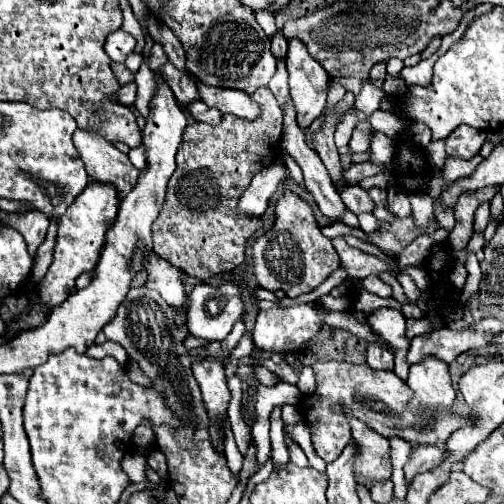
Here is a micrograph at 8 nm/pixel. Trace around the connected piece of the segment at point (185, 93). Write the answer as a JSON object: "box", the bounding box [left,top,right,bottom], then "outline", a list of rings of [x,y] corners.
{"box":[161,61,199,105],"outline":[[[167,61],[167,63],[161,67],[161,75],[163,75],[165,83],[171,87],[171,91],[175,93],[175,97],[177,97],[177,101],[179,101],[181,105],[187,105],[187,103],[199,99],[195,81],[193,81],[187,73],[179,71],[171,61]]]}

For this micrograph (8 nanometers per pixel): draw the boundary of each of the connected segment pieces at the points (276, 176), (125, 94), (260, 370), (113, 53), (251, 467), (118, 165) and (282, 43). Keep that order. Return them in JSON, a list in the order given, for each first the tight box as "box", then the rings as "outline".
[{"box":[237,163,287,217],"outline":[[[273,163],[269,167],[265,167],[263,171],[259,171],[251,185],[247,187],[247,191],[241,195],[239,203],[237,203],[237,213],[245,213],[245,215],[255,215],[261,217],[267,209],[269,199],[273,197],[273,193],[277,191],[277,185],[287,177],[287,169],[279,163]]]},{"box":[113,83,137,107],"outline":[[[127,83],[127,85],[121,85],[119,91],[113,95],[113,99],[121,105],[127,105],[131,107],[135,103],[135,95],[137,95],[137,85],[135,83]]]},{"box":[254,365,275,387],"outline":[[[257,365],[254,367],[254,372],[257,380],[267,387],[273,387],[275,385],[275,377],[273,374],[264,366]]]},{"box":[105,31,135,63],"outline":[[[115,31],[105,41],[105,53],[115,63],[125,63],[125,59],[135,51],[135,39],[125,31]]]},{"box":[237,441,257,485],"outline":[[[251,441],[251,445],[243,457],[243,469],[237,473],[237,483],[247,485],[255,473],[257,473],[257,445],[255,445],[255,441]]]},{"box":[73,129,139,195],"outline":[[[85,129],[73,133],[73,143],[85,163],[85,169],[95,181],[111,181],[123,195],[137,183],[139,171],[131,165],[129,157],[101,135]]]},{"box":[271,31,287,59],"outline":[[[277,31],[277,33],[271,37],[271,51],[273,51],[273,55],[275,55],[277,59],[285,57],[285,53],[287,53],[287,39],[283,37],[281,31]]]}]

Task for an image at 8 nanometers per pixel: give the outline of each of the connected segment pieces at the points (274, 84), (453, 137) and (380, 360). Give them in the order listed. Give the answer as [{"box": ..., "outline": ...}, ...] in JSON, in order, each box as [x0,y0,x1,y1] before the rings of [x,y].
[{"box":[269,59,289,105],"outline":[[[281,59],[277,61],[277,75],[269,81],[269,89],[275,95],[275,99],[285,105],[289,99],[288,72],[286,61]]]},{"box":[445,125,487,159],"outline":[[[461,125],[445,139],[445,151],[449,157],[471,159],[479,153],[485,139],[487,139],[485,131],[475,131],[473,127]]]},{"box":[367,343,393,371],"outline":[[[369,343],[367,365],[373,367],[373,369],[393,371],[393,355],[391,355],[387,349],[383,349],[379,343]]]}]

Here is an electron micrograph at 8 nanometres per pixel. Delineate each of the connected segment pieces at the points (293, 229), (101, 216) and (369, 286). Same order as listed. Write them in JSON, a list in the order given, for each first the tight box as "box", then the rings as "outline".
[{"box":[251,191,339,297],"outline":[[[285,191],[275,205],[273,227],[253,243],[251,273],[259,287],[273,293],[285,291],[287,297],[297,297],[321,285],[335,269],[339,269],[339,265],[339,255],[331,245],[331,239],[321,233],[311,205],[299,193]]]},{"box":[39,183,119,309],"outline":[[[89,183],[83,193],[77,195],[77,199],[67,207],[65,215],[59,219],[59,231],[57,231],[57,243],[53,251],[53,263],[45,275],[45,279],[39,285],[39,299],[49,309],[63,303],[71,289],[75,287],[75,279],[81,273],[89,273],[95,269],[99,261],[99,253],[103,247],[105,233],[115,223],[119,209],[117,191],[113,185],[105,183]]]},{"box":[363,275,391,297],"outline":[[[369,275],[369,277],[365,277],[363,281],[363,289],[367,289],[369,293],[375,293],[375,295],[379,295],[379,297],[391,297],[391,287],[387,285],[387,283],[383,283],[379,277],[375,277],[375,275]]]}]

